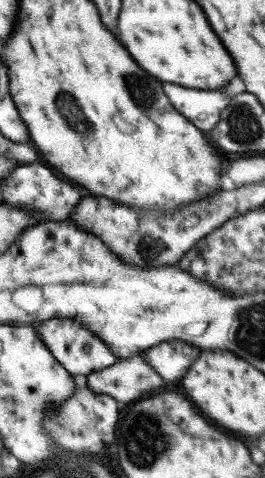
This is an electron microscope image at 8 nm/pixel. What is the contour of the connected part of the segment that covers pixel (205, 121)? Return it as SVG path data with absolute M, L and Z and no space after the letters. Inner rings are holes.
M162 83L162 91L170 99L172 107L194 124L201 132L210 131L219 120L222 109L229 104L231 97L226 94L226 87L214 91L194 91L178 87L174 83Z

